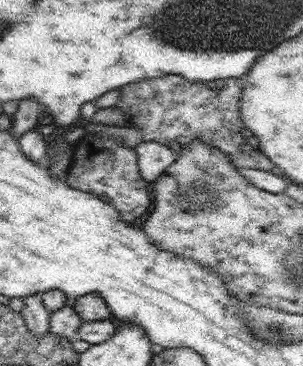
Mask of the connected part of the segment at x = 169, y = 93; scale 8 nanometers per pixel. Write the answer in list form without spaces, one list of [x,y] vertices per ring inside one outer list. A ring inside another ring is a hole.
[[[162,75],[153,79],[142,79],[120,87],[120,96],[115,108],[122,109],[130,127],[141,133],[142,141],[157,141],[161,145],[177,141],[182,147],[190,145],[194,139],[202,139],[205,143],[220,149],[231,164],[237,169],[261,169],[272,171],[275,165],[259,149],[253,148],[243,138],[241,129],[245,128],[240,114],[240,99],[244,88],[244,78],[227,78],[224,88],[209,88],[205,82],[187,81],[182,75]]]

